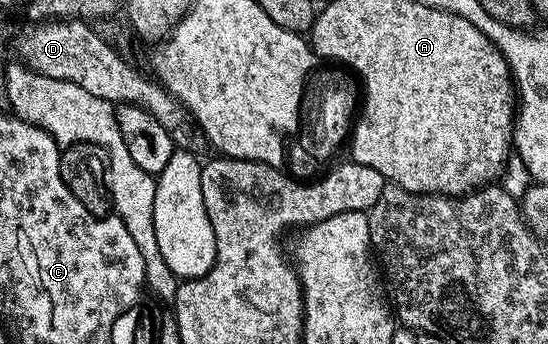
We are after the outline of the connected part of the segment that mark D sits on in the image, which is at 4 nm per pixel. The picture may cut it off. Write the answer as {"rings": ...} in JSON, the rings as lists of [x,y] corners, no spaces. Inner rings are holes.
{"rings":[[[47,20],[30,24],[18,38],[18,54],[23,63],[38,74],[52,76],[56,80],[68,80],[80,84],[84,92],[100,96],[100,100],[111,104],[142,106],[167,132],[173,136],[179,147],[186,148],[196,135],[196,126],[165,87],[157,81],[145,78],[138,70],[133,70],[96,31],[89,21]]]}

